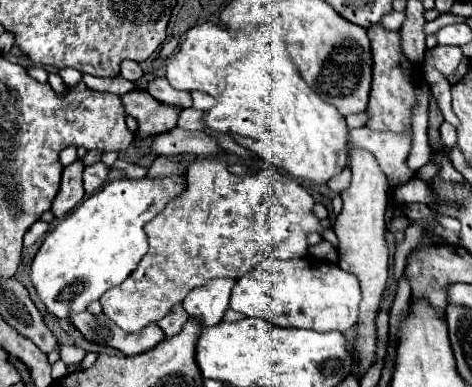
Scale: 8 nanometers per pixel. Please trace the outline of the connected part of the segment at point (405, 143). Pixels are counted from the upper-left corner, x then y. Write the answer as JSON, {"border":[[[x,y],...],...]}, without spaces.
{"border":[[[359,127],[349,131],[349,141],[355,147],[363,147],[375,155],[383,173],[389,177],[391,187],[403,185],[413,179],[413,171],[407,165],[413,137],[393,131],[373,131],[369,127]]]}

